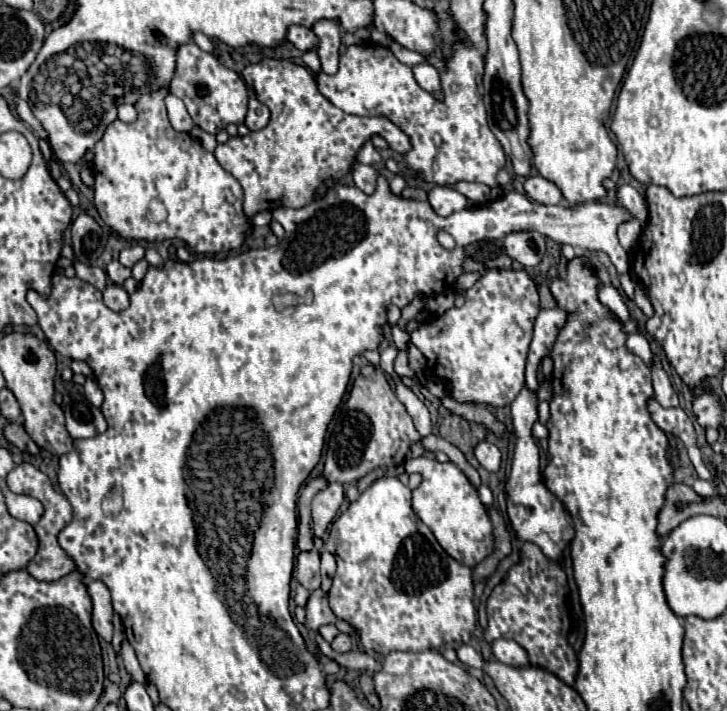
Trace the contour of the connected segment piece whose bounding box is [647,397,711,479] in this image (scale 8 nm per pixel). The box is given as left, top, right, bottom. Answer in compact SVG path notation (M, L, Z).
M653 397L647 401L647 409L651 413L651 419L655 421L655 425L659 429L663 429L665 433L671 433L671 435L677 435L687 451L689 451L689 459L691 463L695 465L697 469L697 475L701 479L711 479L711 473L707 471L705 463L701 461L701 453L699 453L699 447L697 447L697 441L695 441L695 431L693 431L693 423L691 419L687 417L687 413L681 409L681 407L675 407L675 409L663 409Z

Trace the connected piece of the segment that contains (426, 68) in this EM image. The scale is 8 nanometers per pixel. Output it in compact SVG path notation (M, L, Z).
M419 63L419 65L413 65L413 75L415 75L415 81L429 93L433 93L435 97L441 99L441 83L439 83L439 71L429 65L429 63Z

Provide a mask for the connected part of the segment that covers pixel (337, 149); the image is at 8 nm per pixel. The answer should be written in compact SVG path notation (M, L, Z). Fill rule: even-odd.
M263 59L255 65L245 67L243 79L253 85L257 99L267 103L271 111L271 119L267 127L261 131L253 131L245 137L231 137L227 143L217 145L215 157L221 163L223 169L227 169L243 187L245 201L243 201L243 211L249 219L255 217L255 213L265 211L265 209L275 209L275 207L305 207L307 203L313 203L317 187L327 181L327 179L341 179L345 173L355 163L357 151L363 147L365 141L373 135L381 135L391 149L397 153L405 153L409 149L409 139L407 135L393 125L391 121L383 117L347 117L341 109L337 109L329 99L325 99L315 83L315 77L307 67L293 65L291 61L283 59Z

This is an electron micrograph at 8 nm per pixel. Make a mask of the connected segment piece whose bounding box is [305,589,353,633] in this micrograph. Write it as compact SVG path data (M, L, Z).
M317 589L309 595L309 601L305 603L305 613L307 613L307 627L309 629L319 629L321 625L333 623L339 631L343 633L353 633L353 627L349 623L345 623L343 619L337 619L333 613L329 613L329 605L327 605L327 595Z

